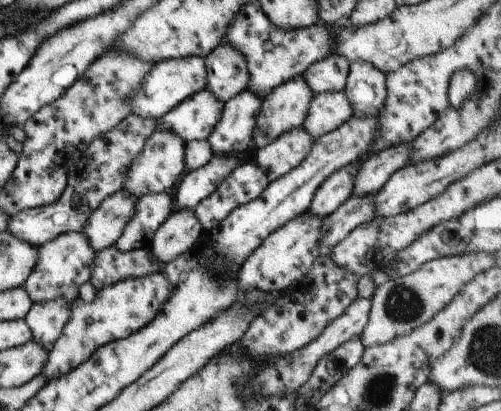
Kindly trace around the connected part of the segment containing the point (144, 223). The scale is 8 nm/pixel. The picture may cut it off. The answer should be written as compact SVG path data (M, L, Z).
M172 192L148 193L136 203L136 212L130 217L115 244L122 251L151 250L154 233L175 210Z

